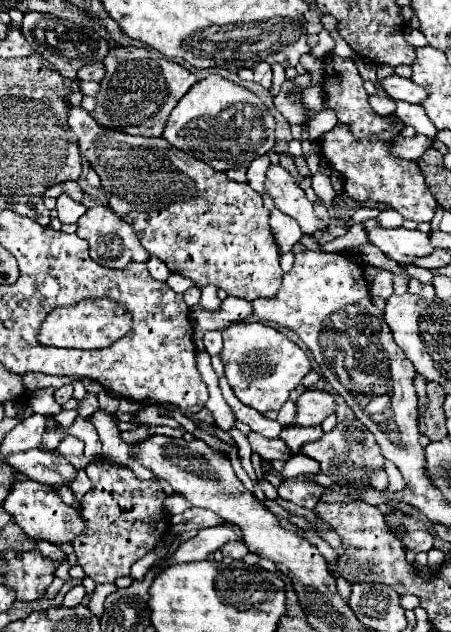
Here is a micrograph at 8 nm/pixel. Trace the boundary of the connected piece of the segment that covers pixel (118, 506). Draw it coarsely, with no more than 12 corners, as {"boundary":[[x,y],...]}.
{"boundary":[[96,458],[72,542],[86,576],[114,584],[168,534],[158,482]]}

